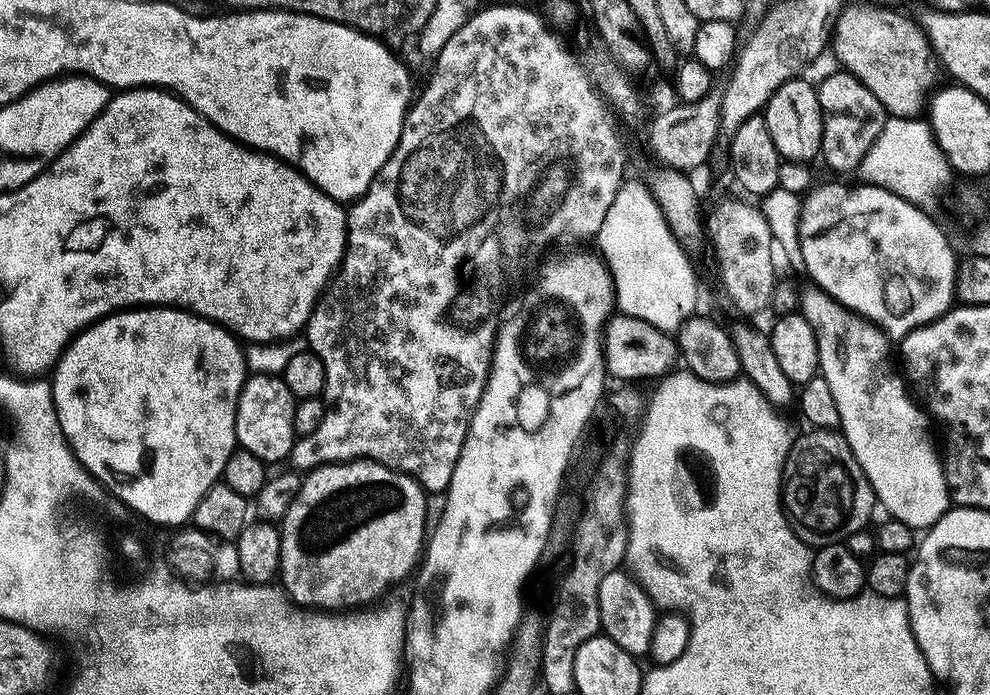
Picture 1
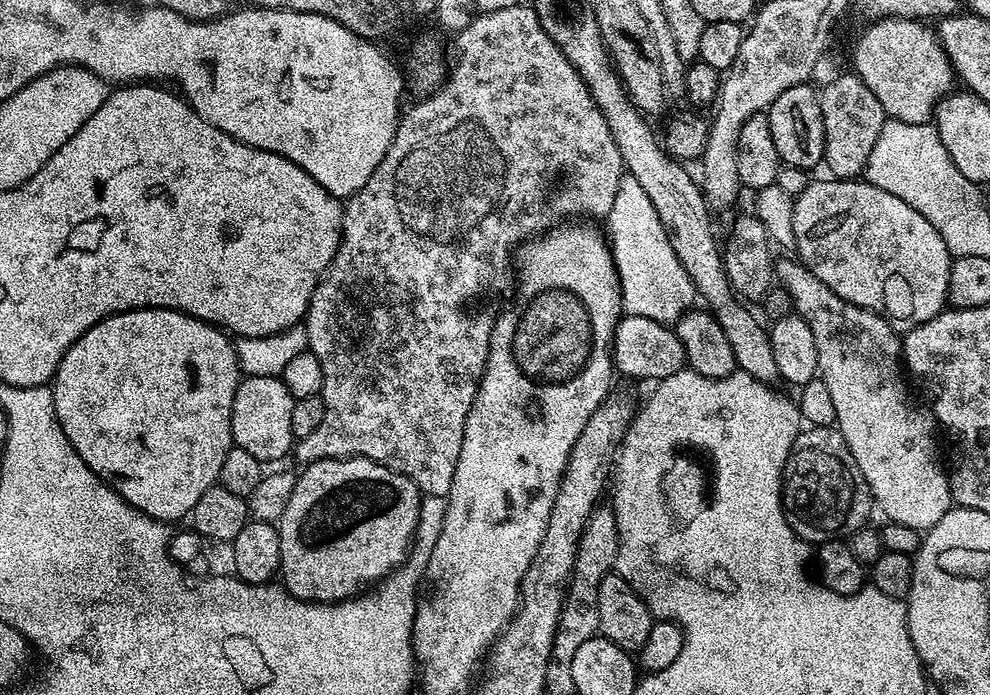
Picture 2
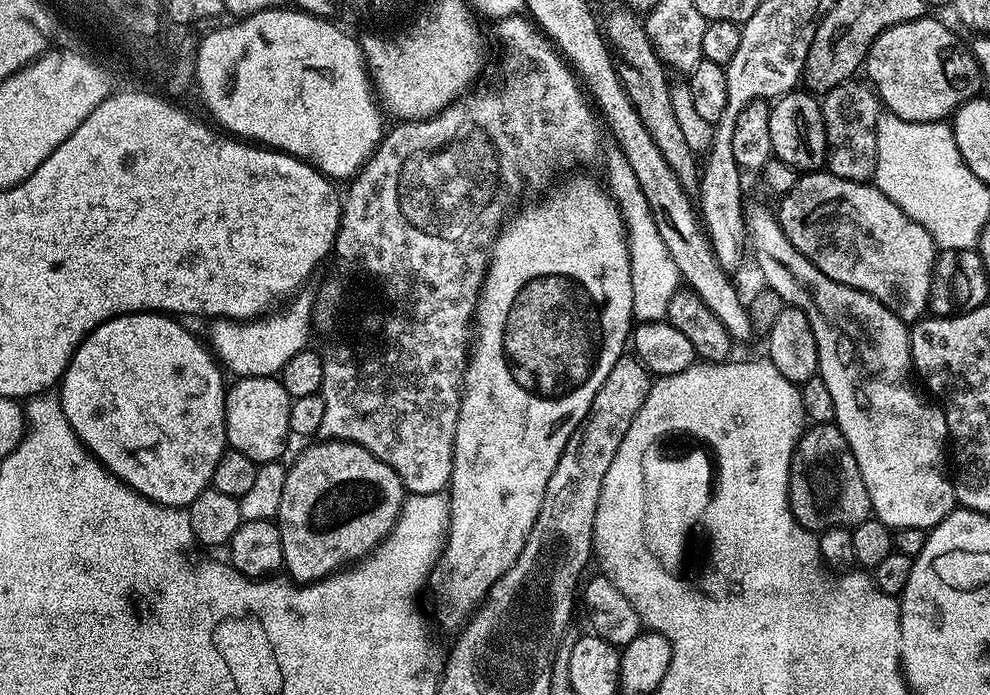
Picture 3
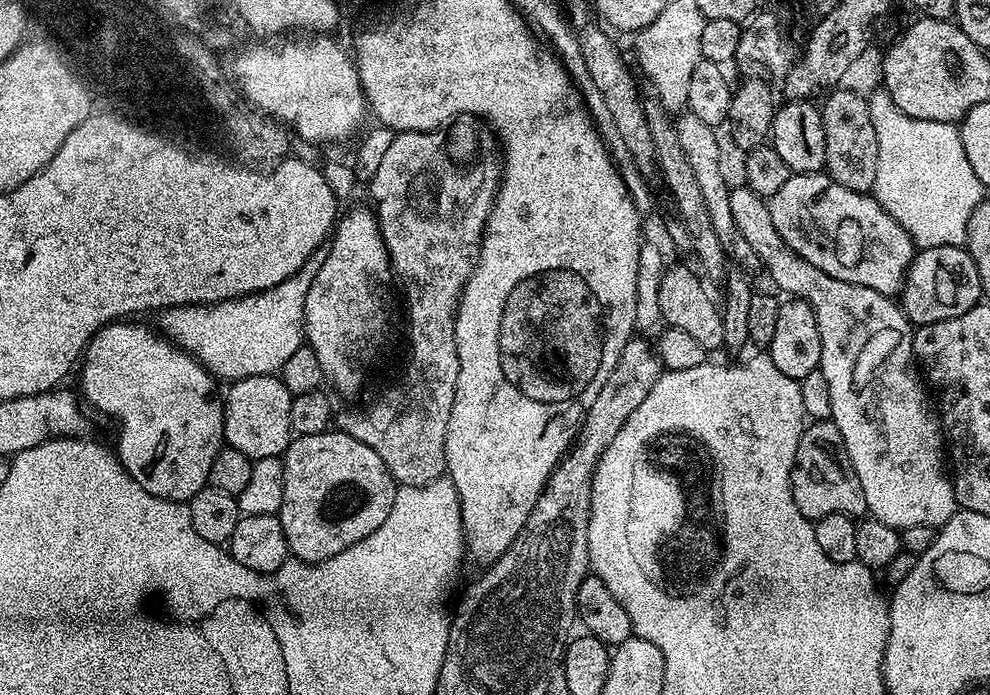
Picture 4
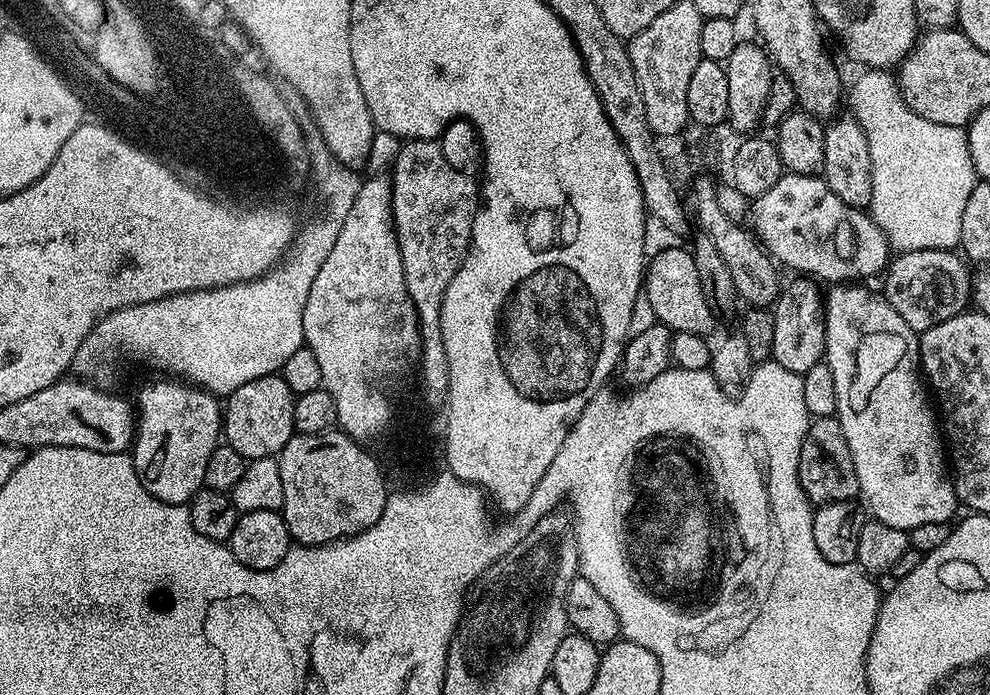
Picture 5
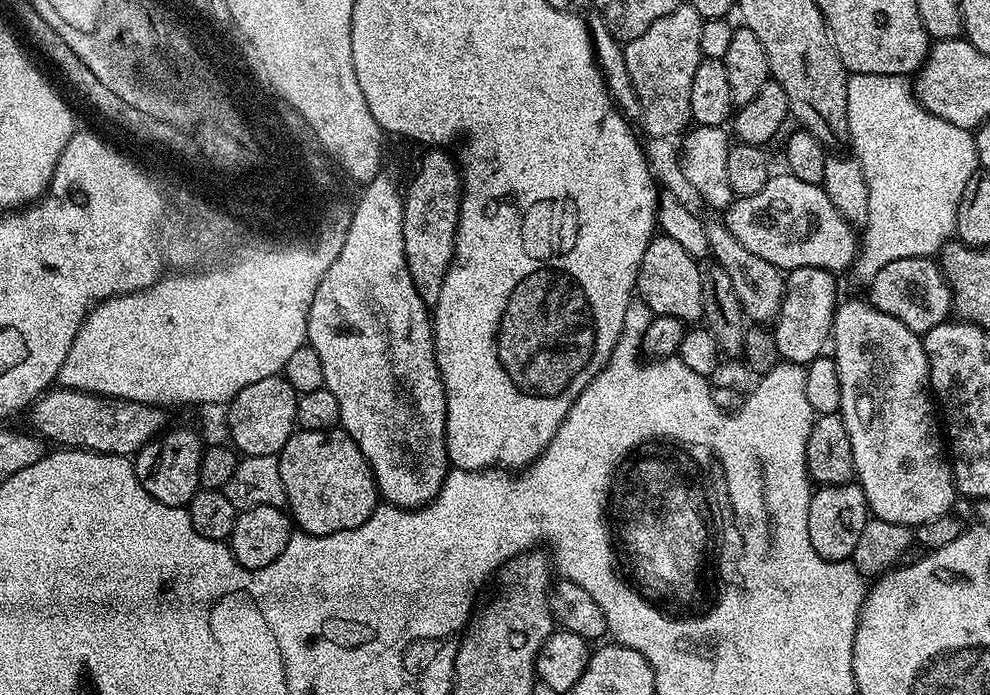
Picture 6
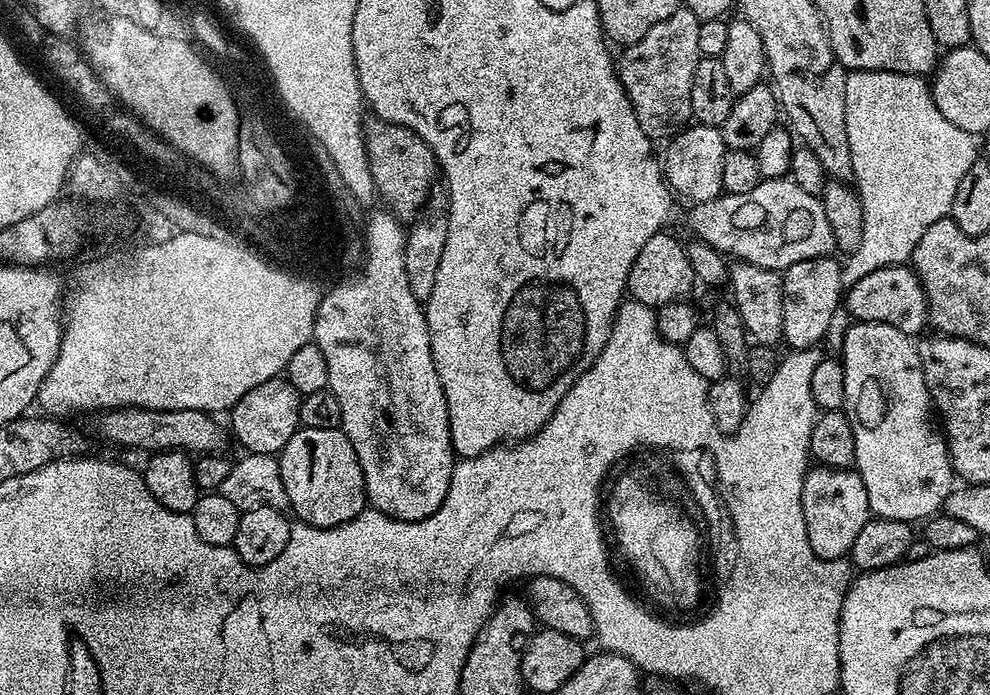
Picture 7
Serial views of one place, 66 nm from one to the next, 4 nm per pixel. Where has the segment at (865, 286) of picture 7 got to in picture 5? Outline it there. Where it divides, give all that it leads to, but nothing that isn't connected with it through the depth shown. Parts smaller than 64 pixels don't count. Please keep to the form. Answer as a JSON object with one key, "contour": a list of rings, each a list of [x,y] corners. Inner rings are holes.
{"contour":[[[947,248],[902,252],[888,261],[882,295],[894,310],[898,310],[902,322],[919,334],[969,307],[974,296],[974,276],[971,271],[968,273],[967,267],[969,265],[955,251]]]}

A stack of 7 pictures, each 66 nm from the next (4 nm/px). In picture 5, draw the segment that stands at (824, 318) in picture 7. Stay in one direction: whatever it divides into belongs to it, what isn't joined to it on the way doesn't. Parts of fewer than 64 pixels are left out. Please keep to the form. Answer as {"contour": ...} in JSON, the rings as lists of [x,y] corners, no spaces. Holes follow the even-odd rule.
{"contour":[[[792,278],[783,285],[771,309],[774,318],[774,346],[771,359],[791,372],[804,373],[821,363],[824,355],[824,296],[822,288],[812,278]]]}

